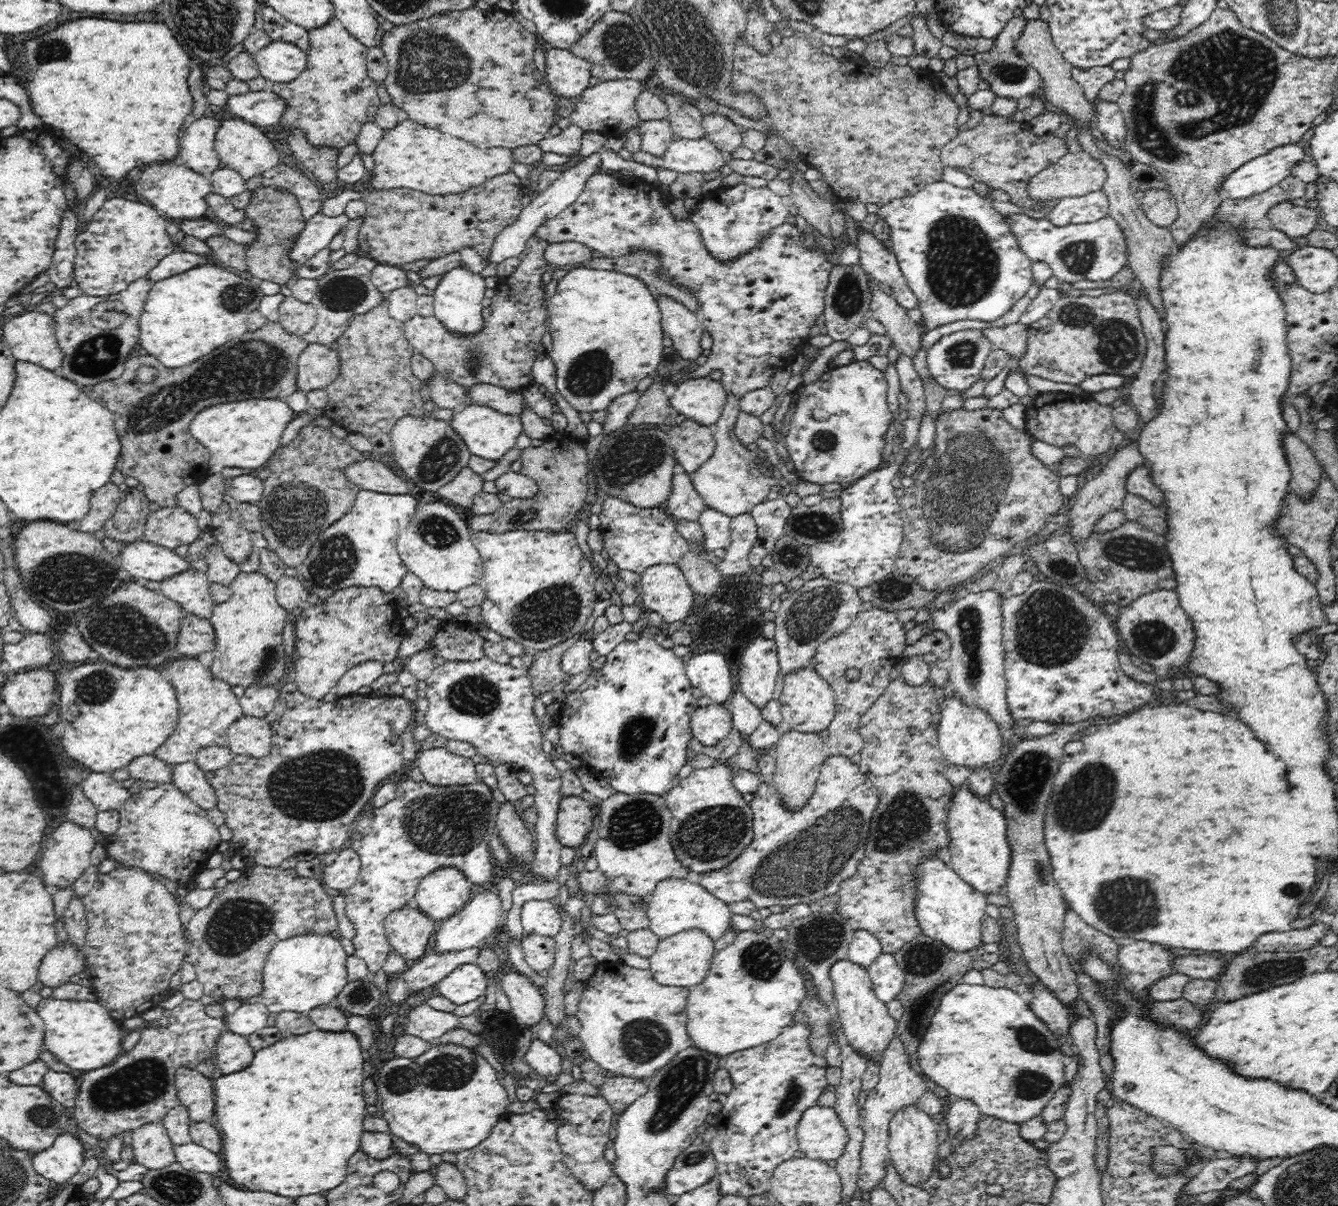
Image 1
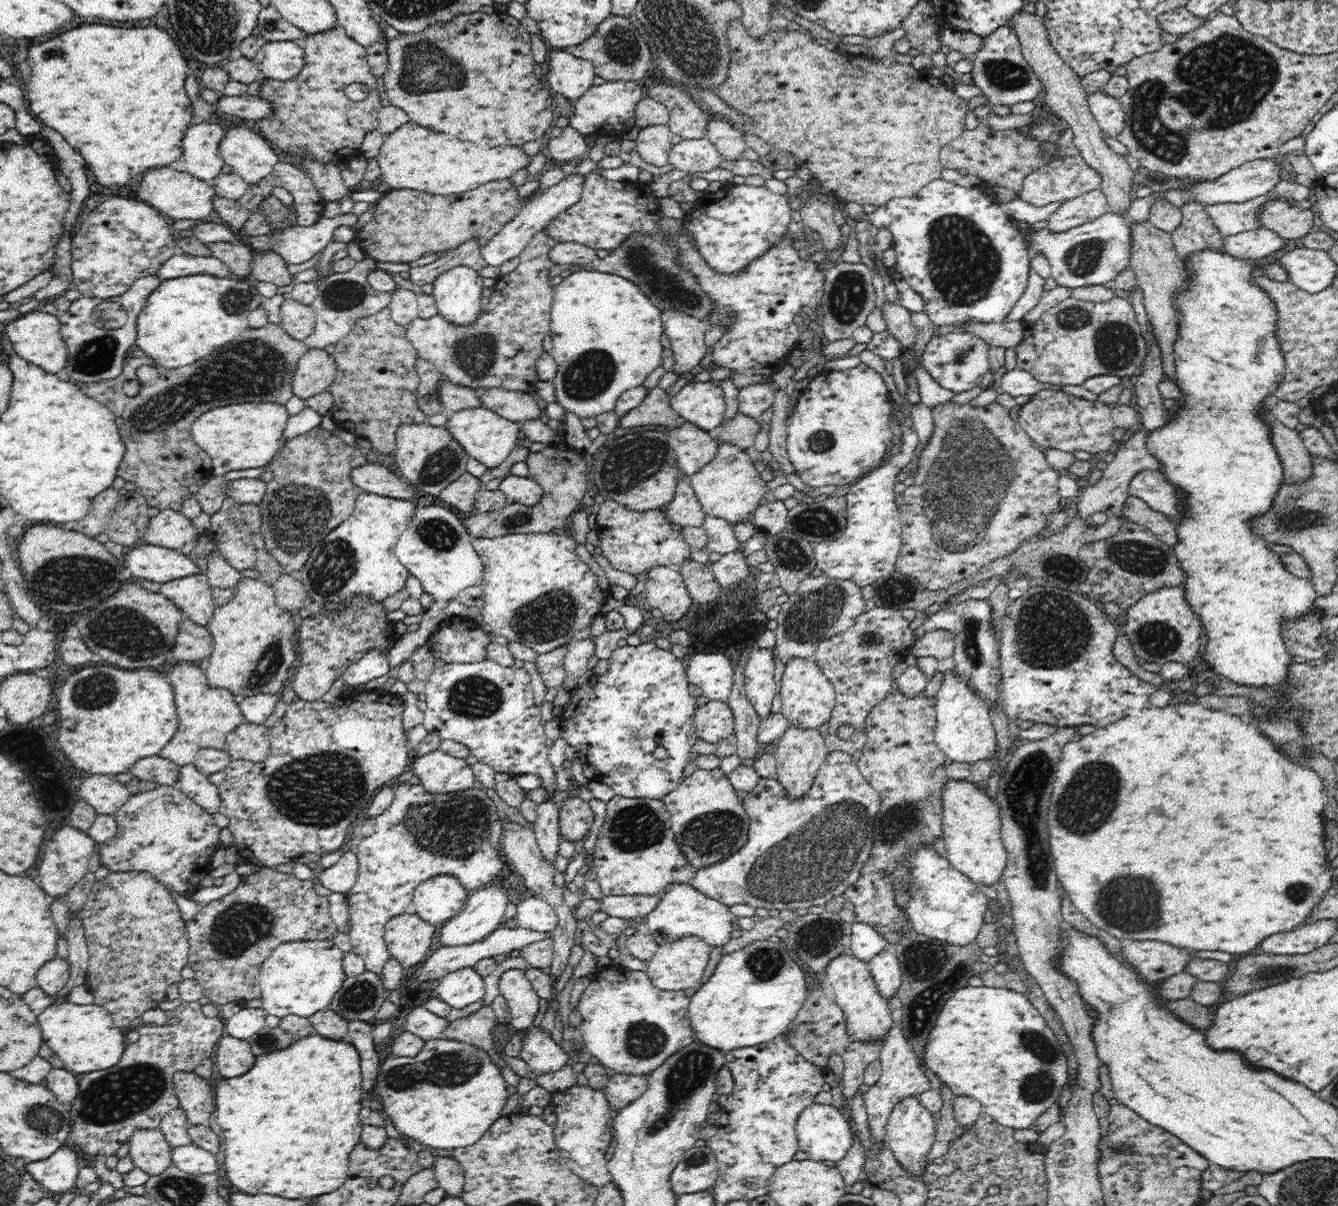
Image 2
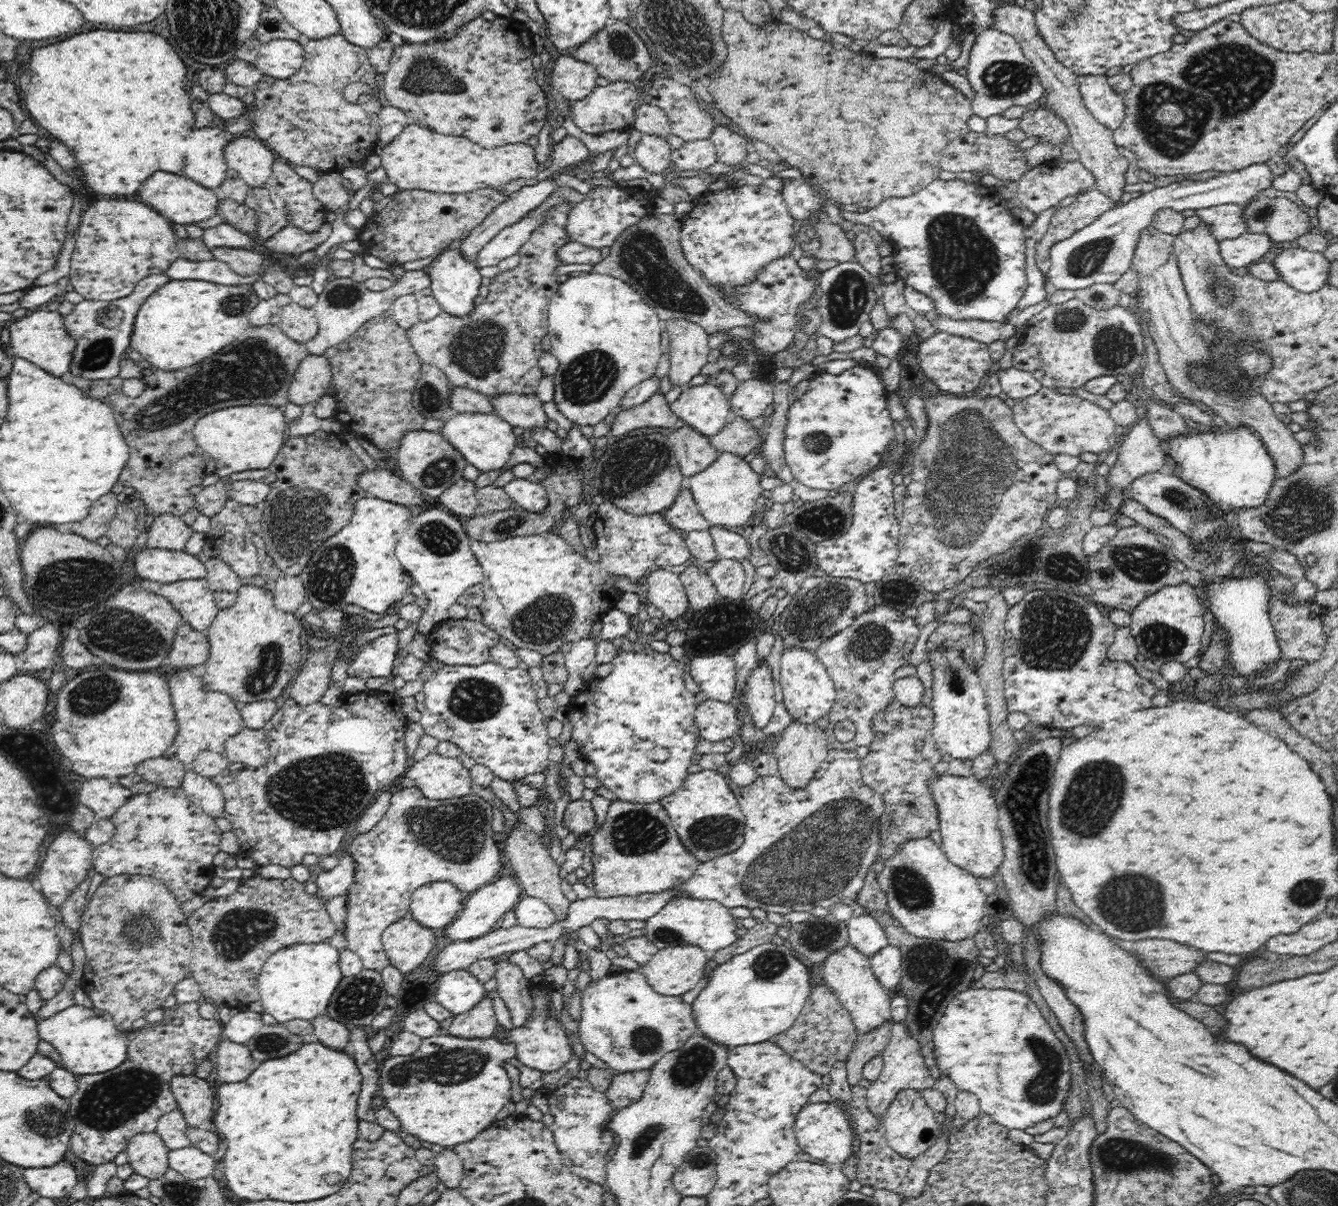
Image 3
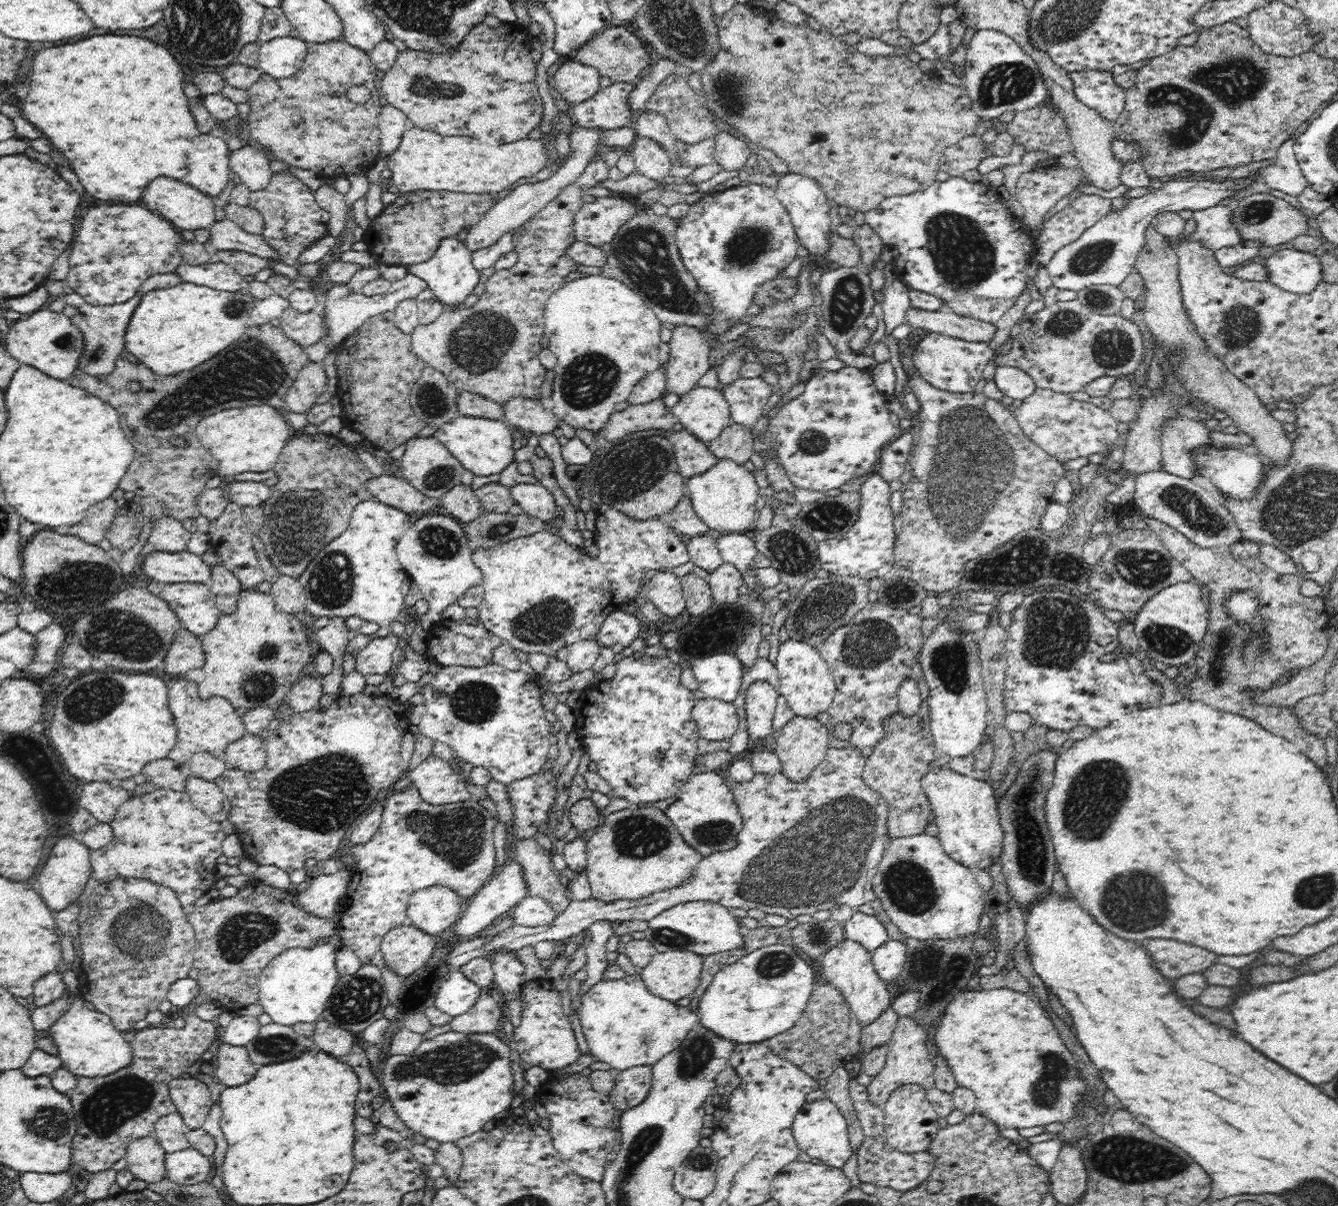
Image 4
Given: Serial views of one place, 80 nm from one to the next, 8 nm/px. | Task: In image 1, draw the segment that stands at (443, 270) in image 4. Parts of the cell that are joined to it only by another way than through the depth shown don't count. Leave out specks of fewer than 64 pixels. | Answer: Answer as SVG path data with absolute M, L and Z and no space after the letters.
M465 266L453 268L441 276L433 292L435 317L448 330L460 334L472 334L484 326L482 300L485 298L486 284L480 273L472 272Z

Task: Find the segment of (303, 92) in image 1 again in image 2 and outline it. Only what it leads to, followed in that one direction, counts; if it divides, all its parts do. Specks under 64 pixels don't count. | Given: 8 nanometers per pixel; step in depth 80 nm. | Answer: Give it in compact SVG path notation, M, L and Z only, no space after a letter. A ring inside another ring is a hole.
M336 27L324 34L310 35L304 46L304 66L301 72L290 81L278 82L264 78L260 86L262 99L272 105L272 116L258 120L259 134L270 144L277 146L283 153L298 157L301 163L306 160L318 160L321 164L337 164L342 160L356 158L362 153L361 146L366 134L376 130L379 125L378 111L383 107L375 85L375 76L367 63L367 48L358 45L346 32ZM352 83L362 83L369 86L370 96L361 102L350 101L345 95L345 88Z

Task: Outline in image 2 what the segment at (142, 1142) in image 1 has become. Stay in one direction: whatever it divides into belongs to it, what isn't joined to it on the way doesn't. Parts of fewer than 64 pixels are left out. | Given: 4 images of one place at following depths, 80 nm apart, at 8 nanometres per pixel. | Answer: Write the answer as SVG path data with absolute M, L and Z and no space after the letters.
M142 1129L129 1138L129 1155L134 1167L148 1175L158 1175L170 1165L171 1146L160 1129Z

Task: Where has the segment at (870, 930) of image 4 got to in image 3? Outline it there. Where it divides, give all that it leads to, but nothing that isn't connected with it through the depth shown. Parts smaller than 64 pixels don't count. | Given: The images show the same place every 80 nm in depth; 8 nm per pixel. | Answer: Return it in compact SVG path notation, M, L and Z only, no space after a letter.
M854 914L847 921L847 929L849 942L868 957L888 945L888 939L878 920L870 915L856 916Z

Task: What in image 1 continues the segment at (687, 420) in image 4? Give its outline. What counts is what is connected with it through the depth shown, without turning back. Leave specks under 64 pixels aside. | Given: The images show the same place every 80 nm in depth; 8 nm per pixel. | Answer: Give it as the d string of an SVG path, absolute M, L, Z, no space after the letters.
M698 377L673 389L670 404L687 419L713 429L727 403L727 390L721 381Z

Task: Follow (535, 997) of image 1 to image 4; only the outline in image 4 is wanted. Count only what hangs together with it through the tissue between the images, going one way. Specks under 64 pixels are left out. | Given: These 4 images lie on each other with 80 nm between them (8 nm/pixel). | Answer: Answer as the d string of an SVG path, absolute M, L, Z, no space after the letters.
M498 950L494 952L492 967L495 975L494 985L498 986L508 1001L507 1009L510 1013L509 1020L516 1028L521 1022L521 1011L525 1008L521 993L528 979L526 968L514 952Z

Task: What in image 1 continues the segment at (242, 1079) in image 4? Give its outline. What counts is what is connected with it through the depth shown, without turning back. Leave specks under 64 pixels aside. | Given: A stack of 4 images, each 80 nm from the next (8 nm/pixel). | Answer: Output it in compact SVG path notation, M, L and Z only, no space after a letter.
M228 1031L220 1036L214 1050L214 1066L220 1068L222 1075L248 1068L255 1056L247 1038Z

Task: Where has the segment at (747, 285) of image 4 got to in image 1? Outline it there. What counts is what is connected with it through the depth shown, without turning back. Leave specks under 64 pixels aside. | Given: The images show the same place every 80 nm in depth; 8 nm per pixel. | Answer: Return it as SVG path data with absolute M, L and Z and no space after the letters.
M742 182L730 188L719 187L716 190L704 193L700 199L700 207L695 212L690 212L688 219L698 227L698 233L702 237L706 251L720 263L729 263L744 253L759 247L762 244L762 239L767 237L773 228L786 223L788 216L790 216L788 206L784 204L782 196L776 195L767 186L754 188Z

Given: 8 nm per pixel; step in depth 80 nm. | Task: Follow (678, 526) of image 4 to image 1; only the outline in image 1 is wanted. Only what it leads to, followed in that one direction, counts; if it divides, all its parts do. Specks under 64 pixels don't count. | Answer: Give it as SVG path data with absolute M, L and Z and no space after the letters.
M686 472L675 474L672 477L672 494L666 505L664 506L666 512L678 522L682 520L699 522L706 508L692 484L691 475Z

